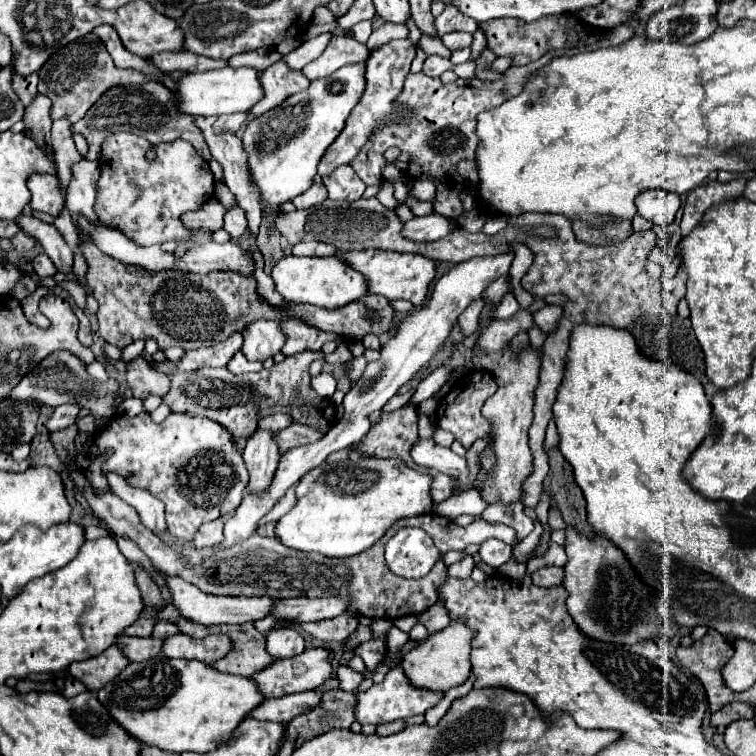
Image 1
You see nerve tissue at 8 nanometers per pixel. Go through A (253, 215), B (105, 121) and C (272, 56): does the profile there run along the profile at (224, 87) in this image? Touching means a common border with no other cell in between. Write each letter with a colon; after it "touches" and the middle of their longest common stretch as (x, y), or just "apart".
A: touches (205, 115)
B: touches (178, 107)
C: touches (245, 65)

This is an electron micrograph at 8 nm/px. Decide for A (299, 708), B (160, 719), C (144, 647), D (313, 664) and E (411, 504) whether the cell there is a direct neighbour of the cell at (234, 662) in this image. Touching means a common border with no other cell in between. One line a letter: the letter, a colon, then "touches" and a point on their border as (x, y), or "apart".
A: apart
B: touches (230, 673)
C: apart
D: touches (263, 669)
E: apart

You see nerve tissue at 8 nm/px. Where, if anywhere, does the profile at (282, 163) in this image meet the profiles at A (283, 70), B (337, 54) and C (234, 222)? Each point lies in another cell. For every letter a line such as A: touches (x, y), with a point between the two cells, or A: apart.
A: touches (281, 102)
B: touches (337, 69)
C: apart

